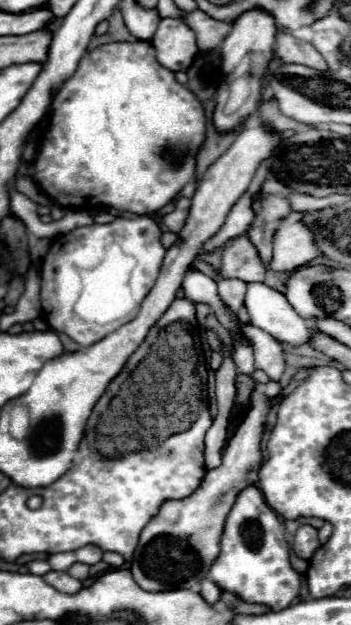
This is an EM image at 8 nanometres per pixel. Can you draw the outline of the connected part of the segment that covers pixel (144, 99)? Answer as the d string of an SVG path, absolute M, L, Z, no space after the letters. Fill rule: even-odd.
M149 41L107 43L87 51L77 71L55 95L51 109L51 125L31 167L31 177L47 197L63 207L113 207L119 213L147 215L163 209L195 179L195 157L205 141L205 109L171 71L159 65Z

